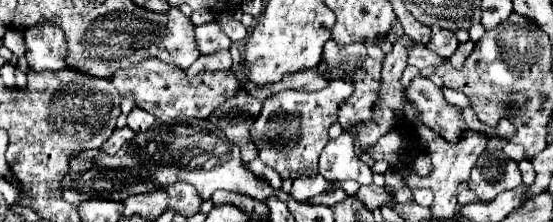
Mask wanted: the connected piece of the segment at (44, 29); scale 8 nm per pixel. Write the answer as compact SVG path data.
M42 22L24 32L26 58L30 68L48 70L48 48L62 48L62 30L52 22Z

